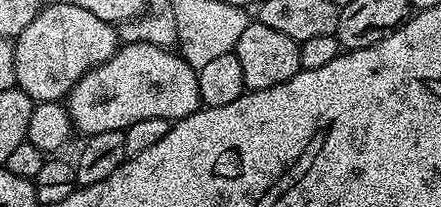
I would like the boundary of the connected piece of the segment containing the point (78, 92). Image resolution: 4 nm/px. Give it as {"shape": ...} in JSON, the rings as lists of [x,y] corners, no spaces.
{"shape":[[[153,43],[120,44],[110,59],[101,63],[95,69],[90,69],[65,98],[67,113],[71,124],[83,135],[100,133],[101,131],[117,131],[128,129],[133,123],[141,123],[141,119],[157,119],[165,117],[172,122],[182,117],[193,115],[201,108],[199,99],[199,75],[189,63],[180,58],[178,52],[162,49]]]}

